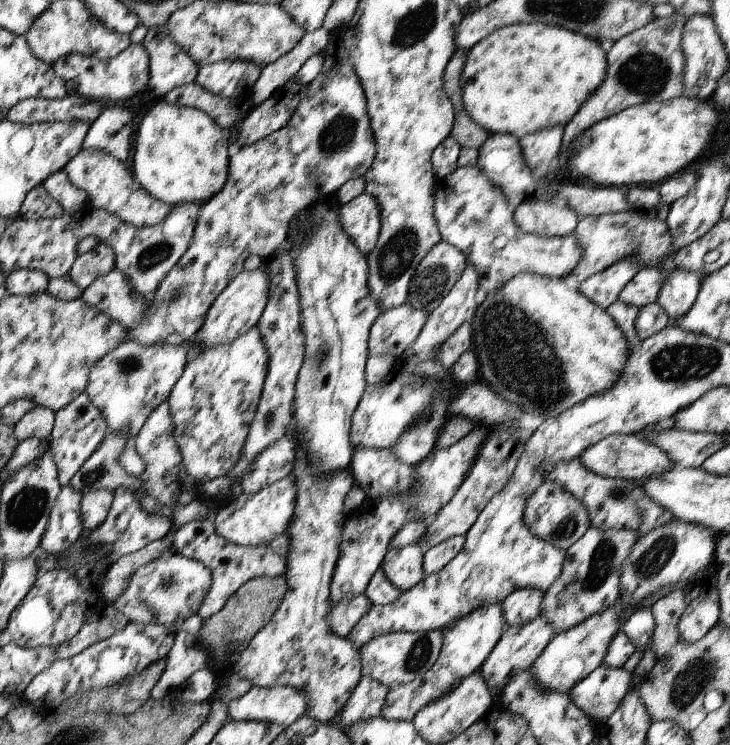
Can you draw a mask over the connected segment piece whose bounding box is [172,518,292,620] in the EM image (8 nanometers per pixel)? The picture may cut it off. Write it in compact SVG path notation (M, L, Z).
M213 518L194 520L181 525L172 534L172 540L173 552L202 562L212 572L214 583L211 585L207 599L203 601L203 607L197 613L203 620L211 619L212 616L223 611L228 600L251 579L285 576L289 566L289 553L292 544L290 534L286 530L284 534L276 536L268 544L248 547L236 545L218 532Z

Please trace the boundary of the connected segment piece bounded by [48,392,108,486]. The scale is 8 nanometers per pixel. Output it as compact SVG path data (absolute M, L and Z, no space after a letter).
M86 392L76 396L63 410L56 411L56 423L50 434L49 448L59 466L59 480L67 486L80 466L94 454L100 442L107 435L108 424L102 412L94 406Z

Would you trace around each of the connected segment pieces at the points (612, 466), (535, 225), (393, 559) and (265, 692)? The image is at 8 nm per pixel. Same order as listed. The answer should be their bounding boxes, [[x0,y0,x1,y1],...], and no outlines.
[[578,433,674,482],[514,200,580,238],[382,544,424,591],[229,686,308,728]]

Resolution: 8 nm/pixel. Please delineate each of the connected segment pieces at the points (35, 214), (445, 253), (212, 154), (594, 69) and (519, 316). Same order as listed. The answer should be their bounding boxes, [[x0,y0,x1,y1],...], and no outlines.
[[20,184,64,220],[407,241,466,315],[132,99,231,206],[460,22,606,140],[472,272,631,419]]

